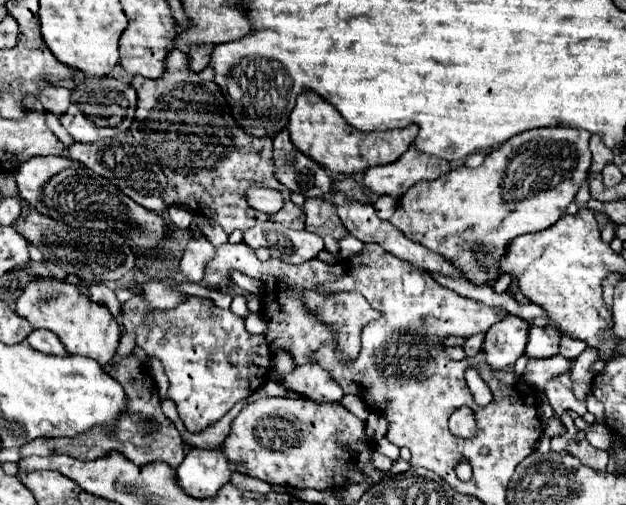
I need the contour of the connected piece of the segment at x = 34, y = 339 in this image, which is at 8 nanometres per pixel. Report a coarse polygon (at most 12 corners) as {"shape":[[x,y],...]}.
{"shape":[[32,330],[26,342],[38,352],[68,356],[50,330]]}

